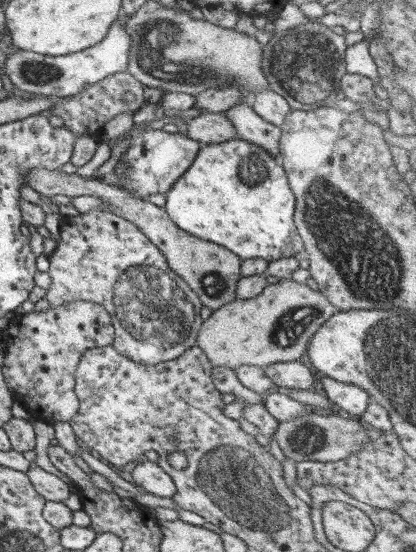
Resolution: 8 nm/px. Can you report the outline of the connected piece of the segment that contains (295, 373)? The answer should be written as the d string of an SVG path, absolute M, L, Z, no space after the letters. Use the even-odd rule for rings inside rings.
M301 360L269 364L262 370L278 391L298 388L305 390L311 386L316 376L307 365L301 363Z

